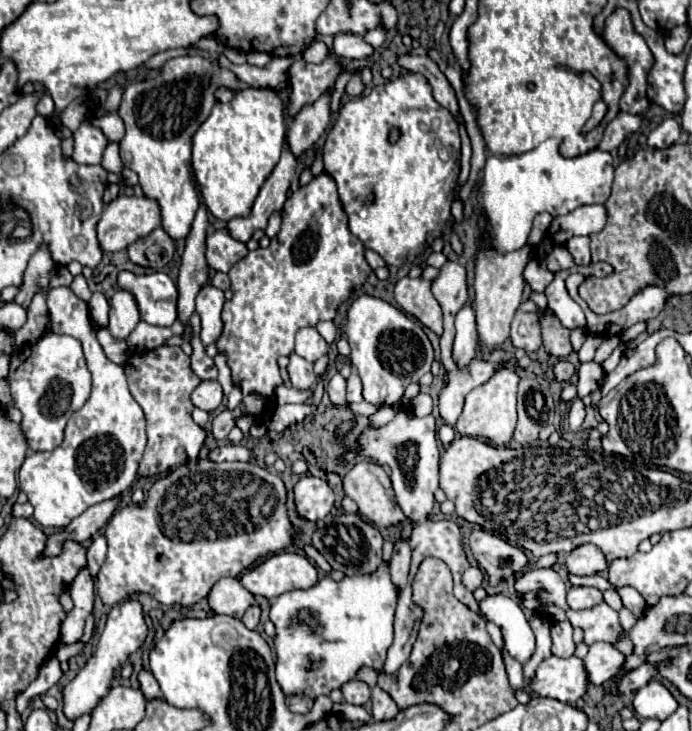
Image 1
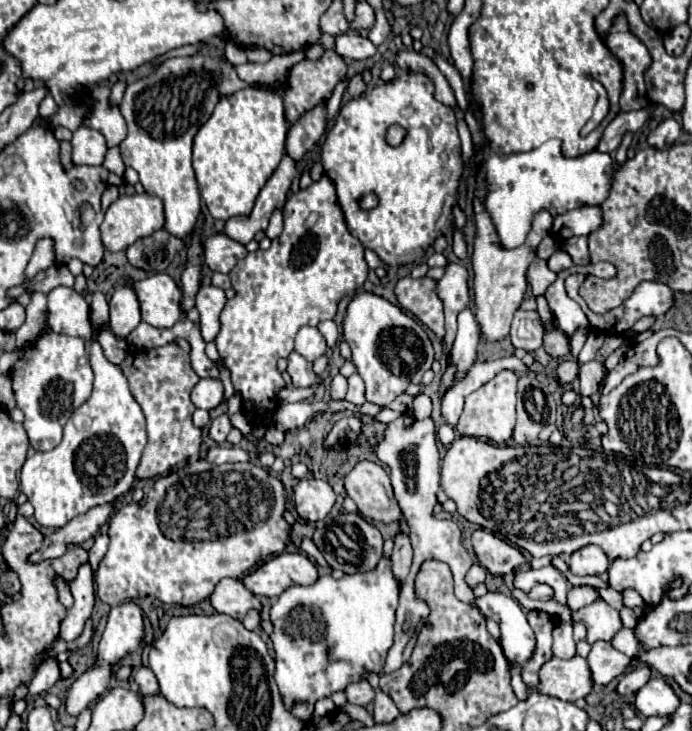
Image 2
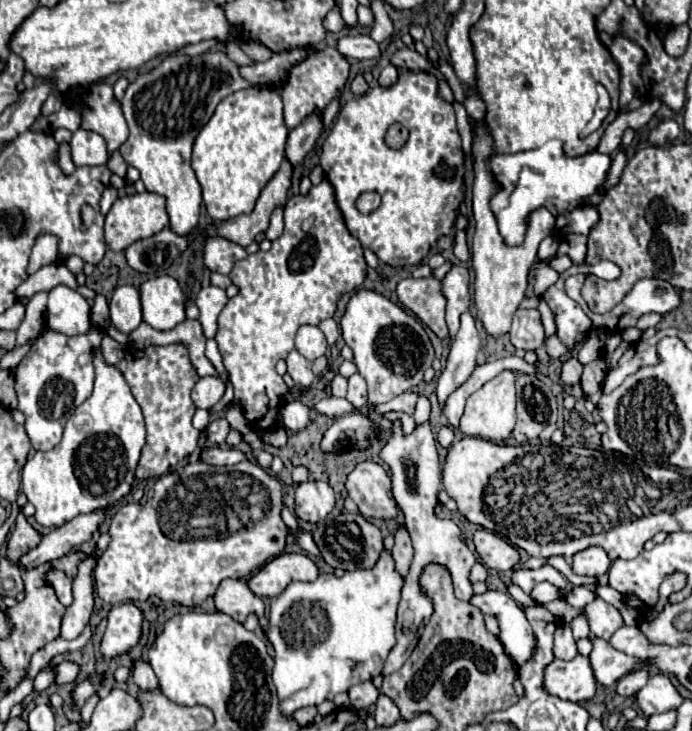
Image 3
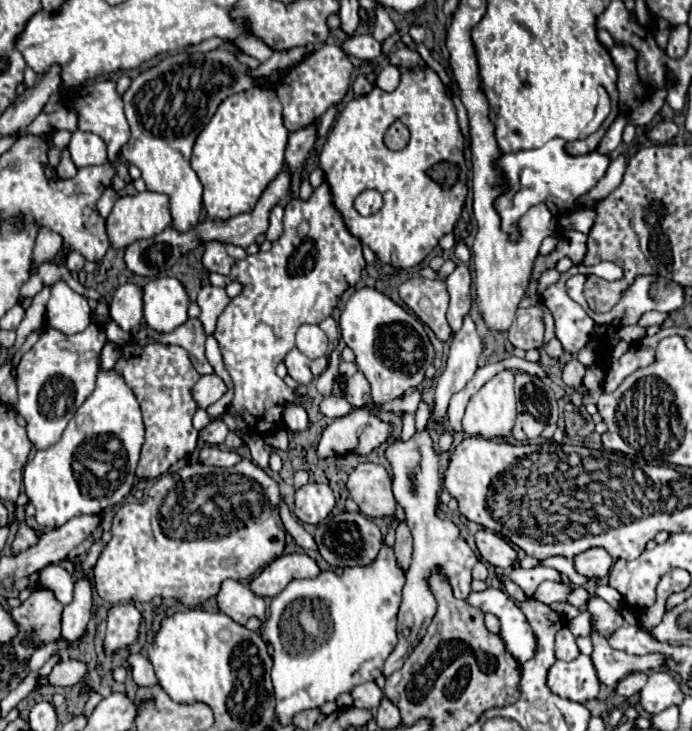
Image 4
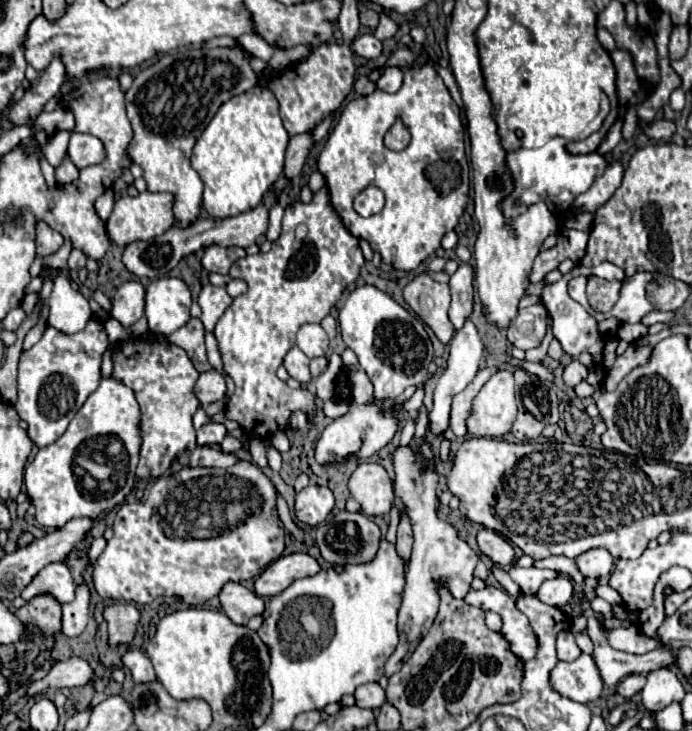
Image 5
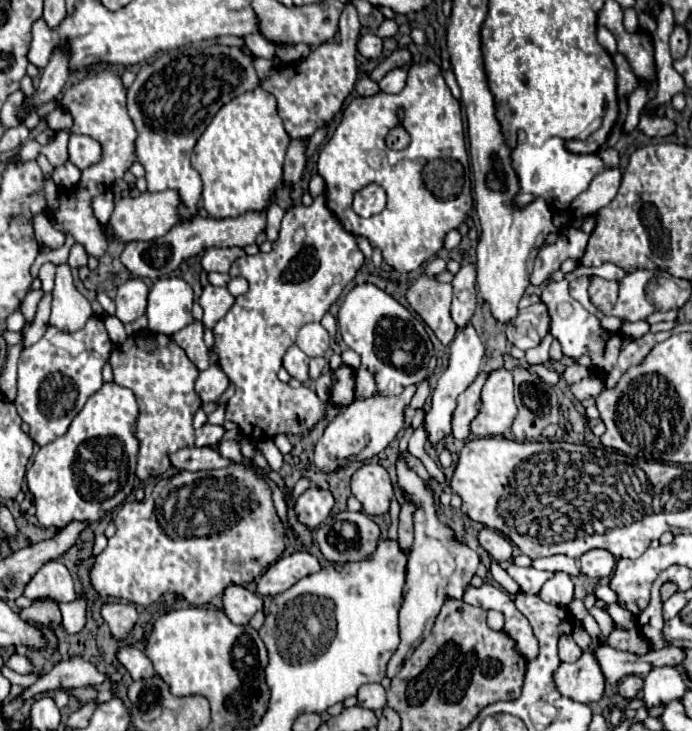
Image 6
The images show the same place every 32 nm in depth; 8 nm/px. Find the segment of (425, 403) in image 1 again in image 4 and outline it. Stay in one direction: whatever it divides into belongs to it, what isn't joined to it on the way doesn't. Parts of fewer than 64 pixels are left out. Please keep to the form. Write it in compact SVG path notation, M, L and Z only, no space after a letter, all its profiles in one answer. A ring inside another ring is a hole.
M422 402L416 410L416 432L424 432L428 428L428 420L430 420L430 408L426 406L426 402Z

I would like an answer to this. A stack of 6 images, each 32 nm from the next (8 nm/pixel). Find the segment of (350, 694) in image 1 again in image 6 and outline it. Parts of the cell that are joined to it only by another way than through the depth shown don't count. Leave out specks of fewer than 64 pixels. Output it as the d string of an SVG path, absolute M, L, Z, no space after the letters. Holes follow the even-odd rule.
M364 684L358 692L358 706L368 710L382 710L386 706L386 690L382 684Z

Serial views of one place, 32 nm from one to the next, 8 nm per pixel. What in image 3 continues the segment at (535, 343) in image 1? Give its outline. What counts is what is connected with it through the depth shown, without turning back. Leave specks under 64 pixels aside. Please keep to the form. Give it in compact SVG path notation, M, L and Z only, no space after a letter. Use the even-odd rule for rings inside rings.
M518 308L508 334L514 348L538 350L544 344L544 326L540 320L540 312L536 308L530 310Z

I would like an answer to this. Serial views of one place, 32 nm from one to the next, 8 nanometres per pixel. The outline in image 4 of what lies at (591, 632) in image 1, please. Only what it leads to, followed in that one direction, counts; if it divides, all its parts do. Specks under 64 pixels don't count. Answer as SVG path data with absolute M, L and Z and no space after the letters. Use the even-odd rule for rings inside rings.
M594 596L590 600L590 606L588 610L592 612L592 620L596 624L596 630L602 634L602 636L610 636L616 628L622 626L622 616L608 604L604 602L602 598Z

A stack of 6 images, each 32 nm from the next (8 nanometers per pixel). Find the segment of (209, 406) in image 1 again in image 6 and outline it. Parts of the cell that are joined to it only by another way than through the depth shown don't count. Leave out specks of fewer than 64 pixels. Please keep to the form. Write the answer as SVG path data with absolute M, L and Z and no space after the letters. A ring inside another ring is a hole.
M210 364L210 368L200 372L196 380L196 392L202 398L202 402L216 402L220 394L228 388L228 384L230 380L224 374L224 370L218 368L216 364Z

